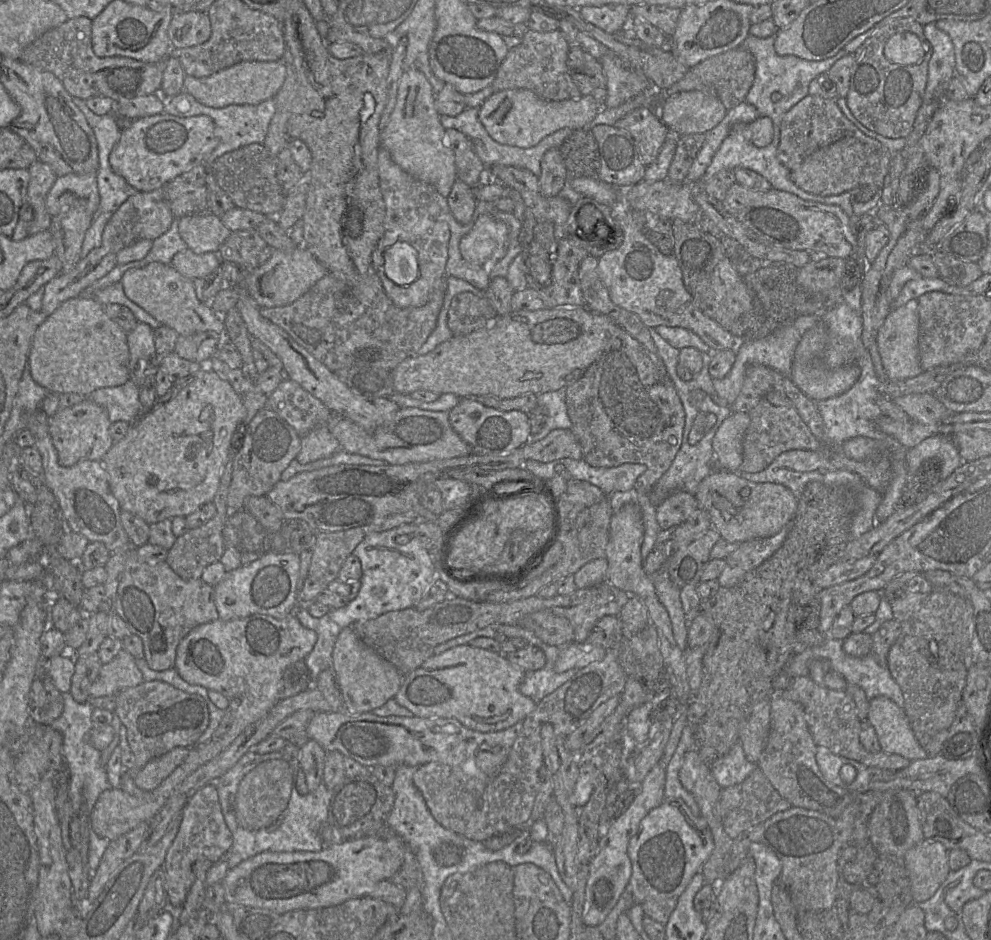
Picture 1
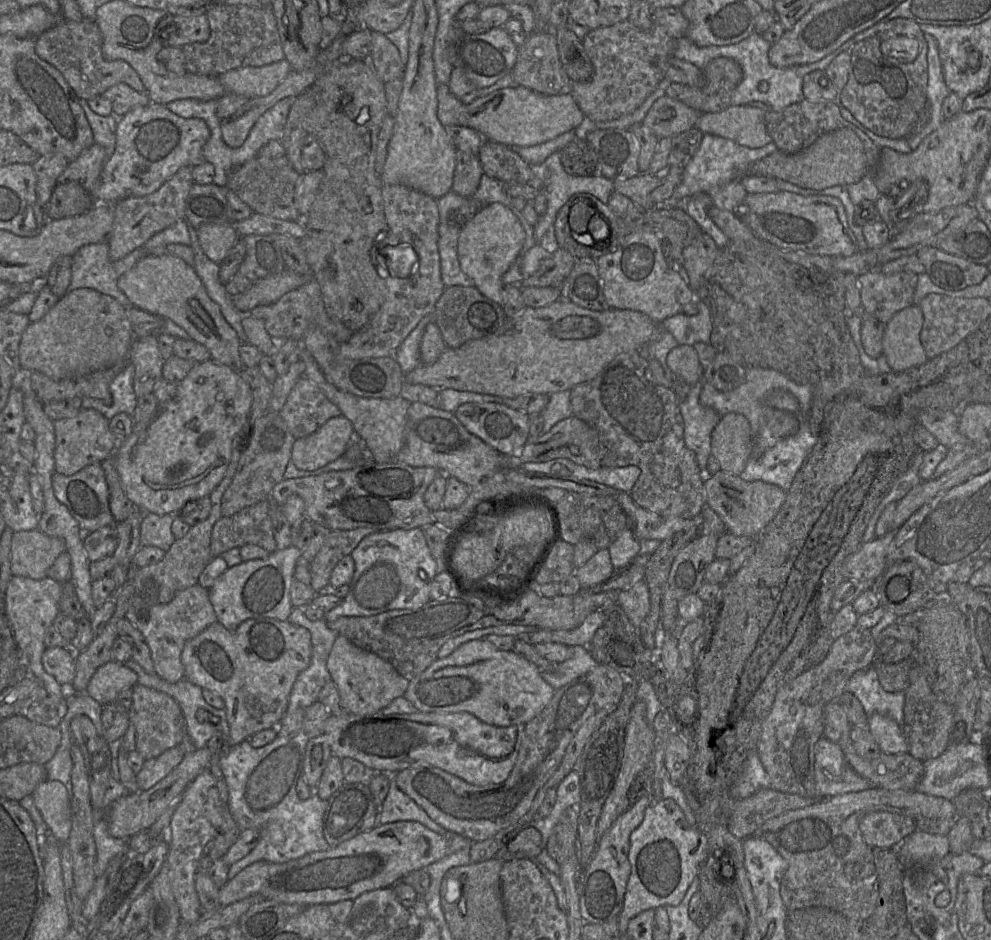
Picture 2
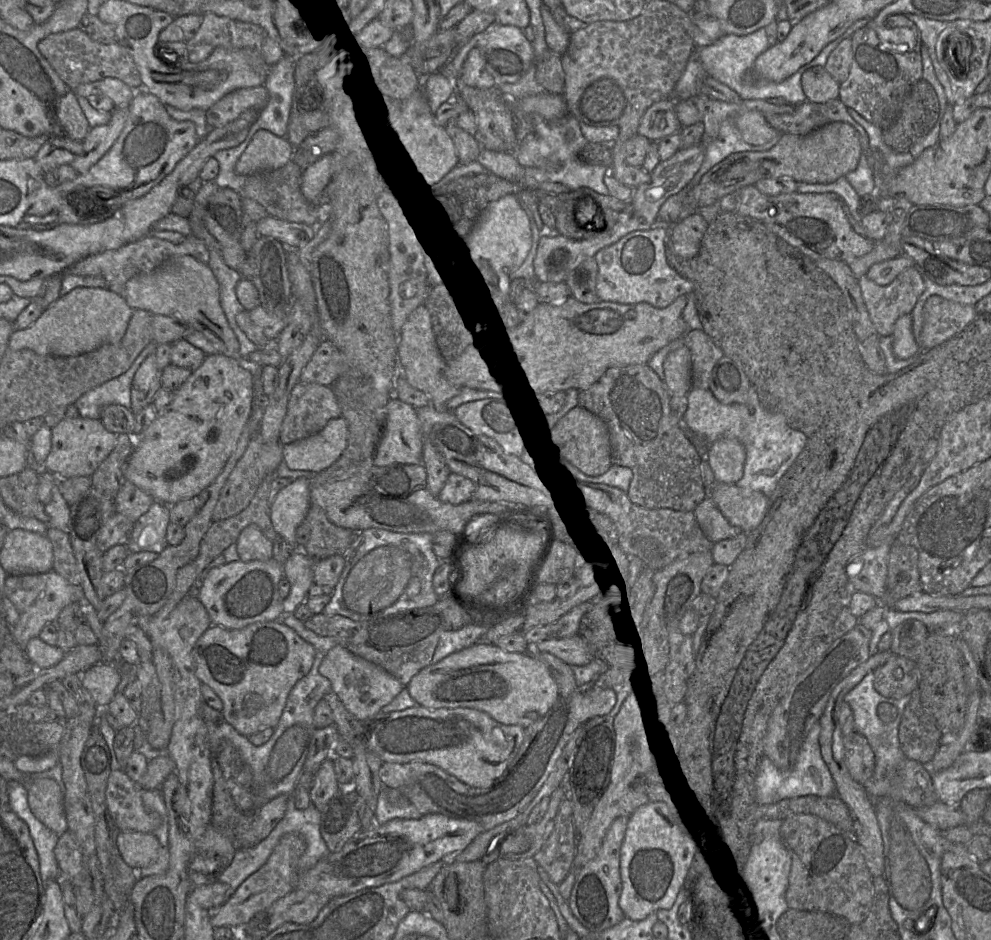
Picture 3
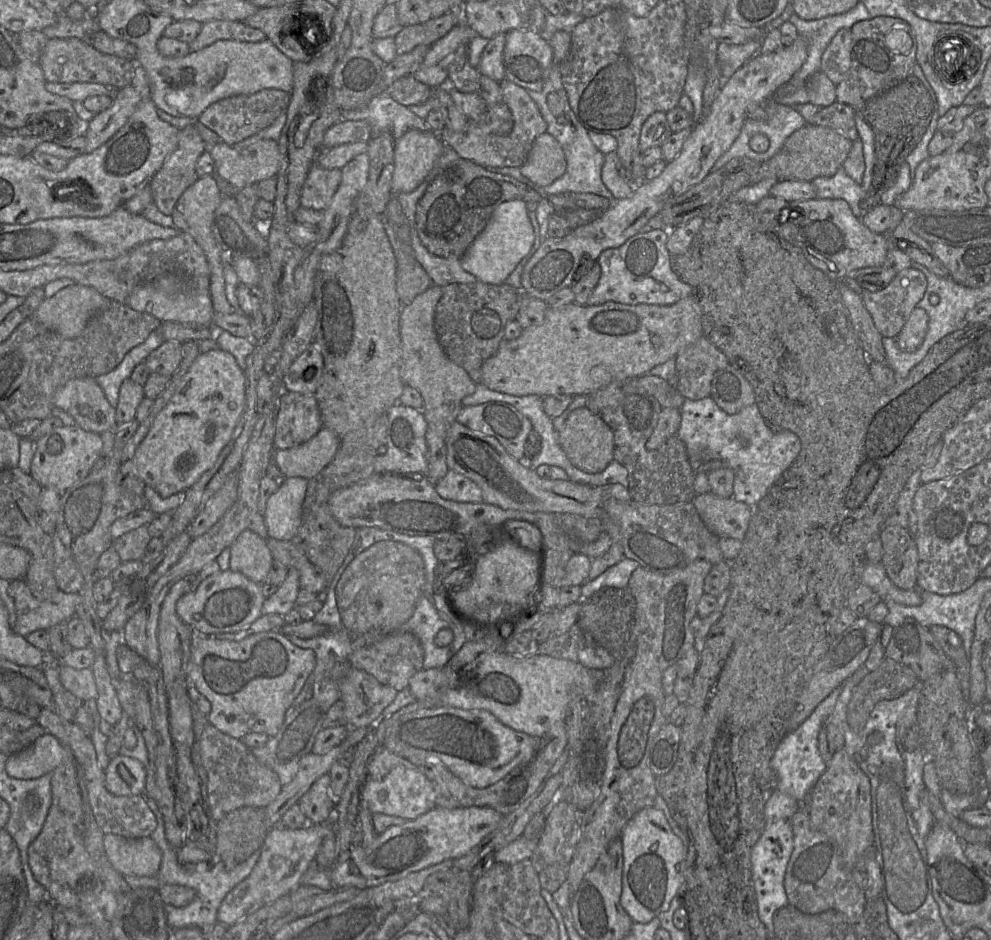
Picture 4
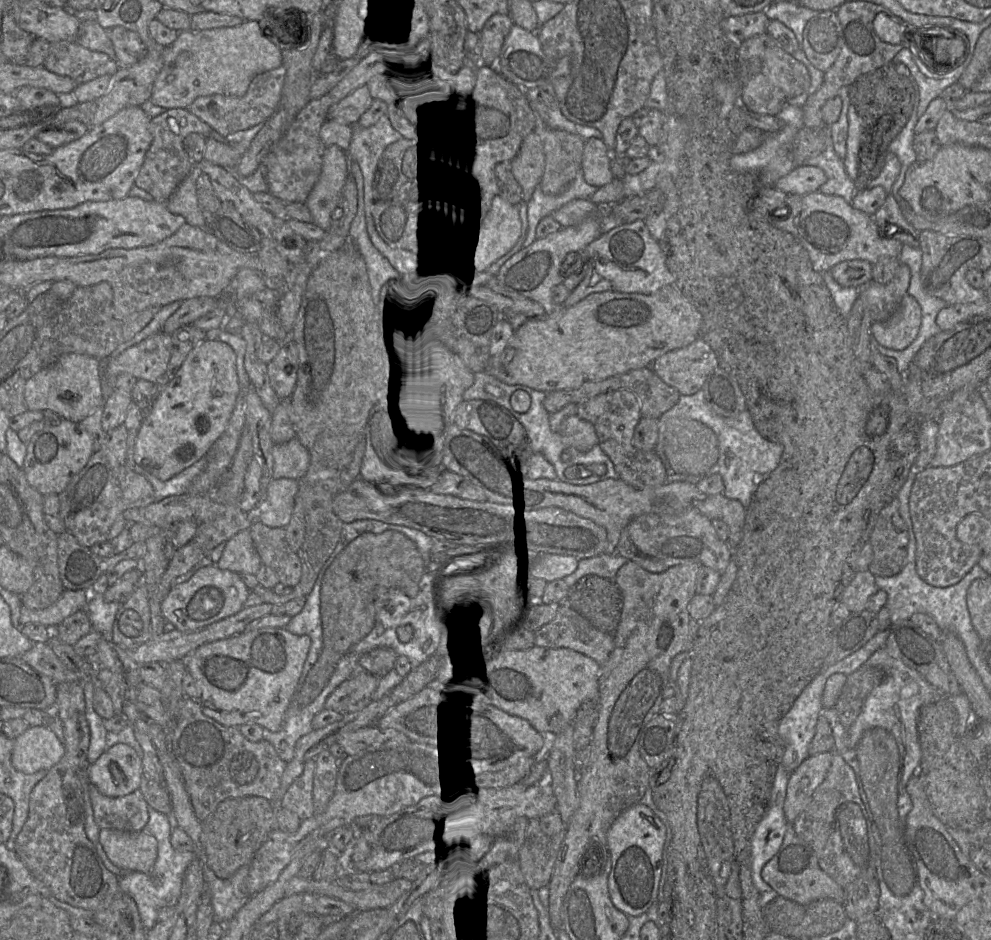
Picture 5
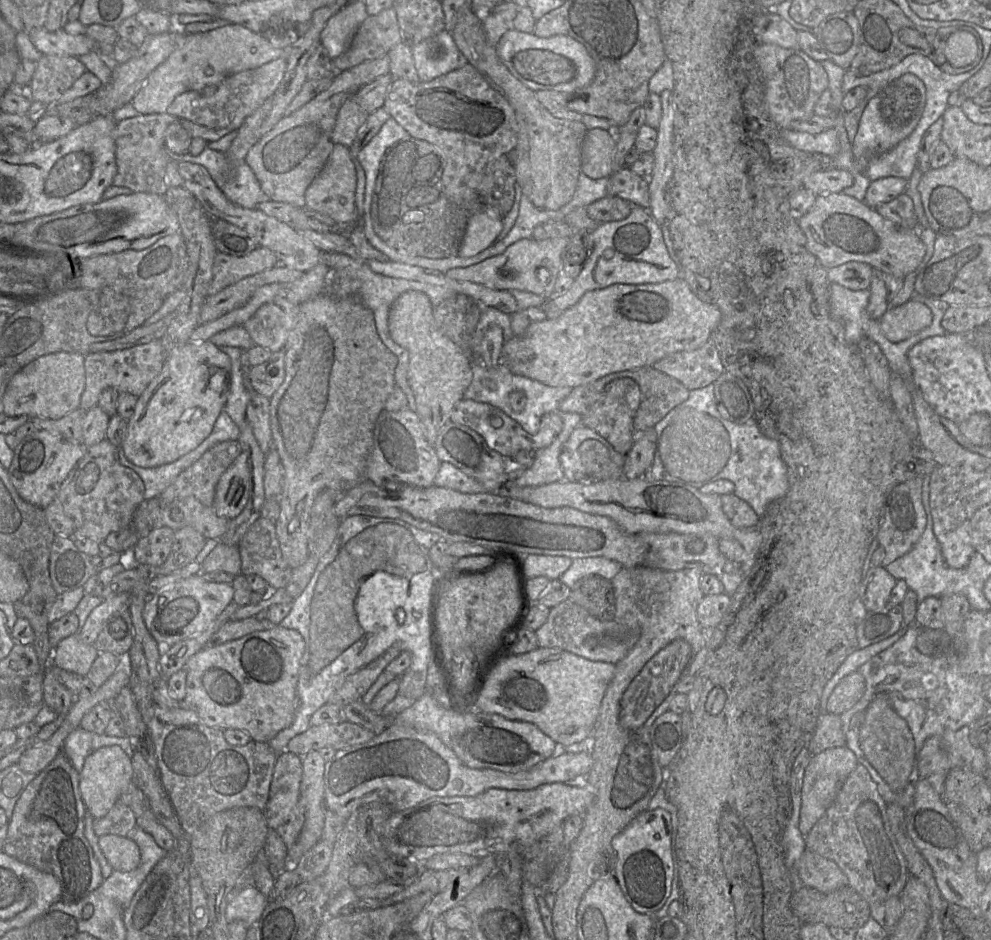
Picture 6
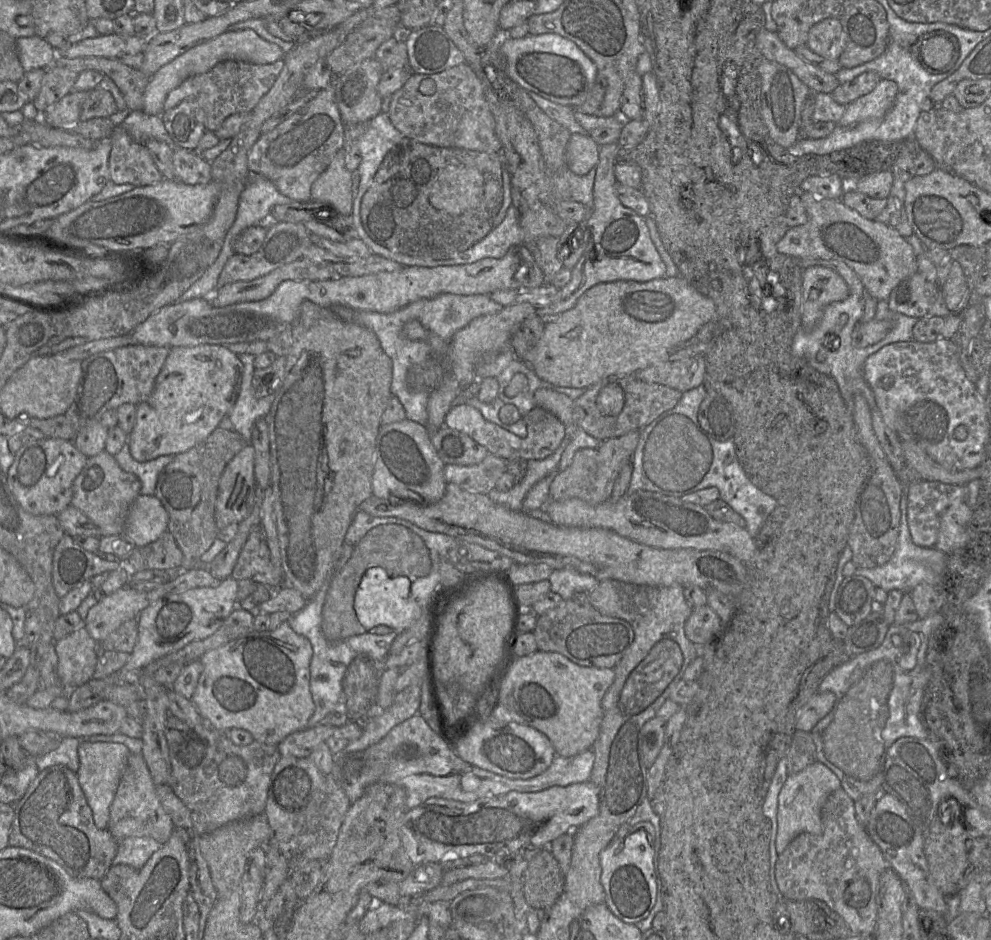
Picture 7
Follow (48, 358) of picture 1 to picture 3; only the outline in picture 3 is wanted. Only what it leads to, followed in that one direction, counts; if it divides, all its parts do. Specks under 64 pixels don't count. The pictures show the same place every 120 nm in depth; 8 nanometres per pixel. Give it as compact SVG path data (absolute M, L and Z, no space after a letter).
M78 287L50 304L29 327L14 330L9 349L29 349L39 355L71 357L94 351L107 343L118 342L132 315L124 298L109 289Z

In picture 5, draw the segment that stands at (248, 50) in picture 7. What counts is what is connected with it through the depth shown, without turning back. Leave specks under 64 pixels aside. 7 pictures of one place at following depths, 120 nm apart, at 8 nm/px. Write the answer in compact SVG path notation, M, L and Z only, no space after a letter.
M257 21L167 40L160 52L162 66L153 81L148 101L165 110L188 109L201 96L241 97L255 77L282 66L280 50L260 34Z

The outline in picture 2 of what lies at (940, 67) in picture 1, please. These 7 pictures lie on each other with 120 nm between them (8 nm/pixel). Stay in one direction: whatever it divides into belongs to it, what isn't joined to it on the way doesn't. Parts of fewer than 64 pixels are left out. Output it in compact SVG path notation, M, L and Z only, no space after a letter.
M924 34L924 36L928 43L928 81L926 103L927 106L930 106L931 108L931 114L929 121L920 130L915 130L906 137L911 150L915 150L926 136L940 126L942 122L942 104L950 92L945 83L937 41L929 34Z

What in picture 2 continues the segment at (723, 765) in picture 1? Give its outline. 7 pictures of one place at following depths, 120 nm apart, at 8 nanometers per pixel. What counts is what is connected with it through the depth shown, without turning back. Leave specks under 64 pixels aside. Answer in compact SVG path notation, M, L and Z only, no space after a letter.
M752 752L746 760L743 772L730 787L729 795L733 800L740 800L768 788L773 789L772 781L757 752Z

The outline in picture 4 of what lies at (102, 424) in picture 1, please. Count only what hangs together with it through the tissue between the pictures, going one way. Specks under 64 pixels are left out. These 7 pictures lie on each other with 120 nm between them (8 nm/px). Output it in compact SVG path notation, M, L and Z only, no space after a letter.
M76 424L53 428L36 441L29 473L41 487L51 488L62 494L89 474L102 446L100 434L85 431Z

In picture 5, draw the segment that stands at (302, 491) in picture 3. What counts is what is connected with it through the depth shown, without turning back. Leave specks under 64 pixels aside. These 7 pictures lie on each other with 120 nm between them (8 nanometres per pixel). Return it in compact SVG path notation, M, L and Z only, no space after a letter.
M292 479L271 480L266 498L259 504L258 522L268 528L286 528L290 522L299 481Z

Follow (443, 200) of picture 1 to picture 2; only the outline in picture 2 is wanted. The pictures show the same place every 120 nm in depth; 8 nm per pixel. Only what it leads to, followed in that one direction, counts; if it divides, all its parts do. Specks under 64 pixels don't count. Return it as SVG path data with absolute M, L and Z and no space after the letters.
M399 184L383 185L382 197L389 230L387 236L377 237L373 249L379 275L382 277L382 266L377 263L379 248L382 250L386 246L409 244L418 255L418 263L408 278L391 275L384 278L386 296L380 310L365 328L355 332L349 341L340 344L339 353L345 359L393 357L420 321L434 312L436 303L446 288L441 277L438 249L440 217L437 199Z

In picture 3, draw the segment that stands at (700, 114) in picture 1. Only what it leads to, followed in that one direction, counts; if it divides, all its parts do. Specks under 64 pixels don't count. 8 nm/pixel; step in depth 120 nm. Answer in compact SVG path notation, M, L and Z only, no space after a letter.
M663 99L654 103L644 114L638 134L649 141L658 142L664 137L680 132L682 126L676 116L675 101Z

